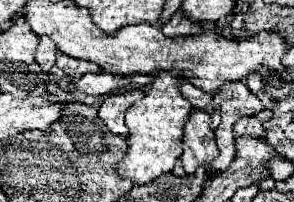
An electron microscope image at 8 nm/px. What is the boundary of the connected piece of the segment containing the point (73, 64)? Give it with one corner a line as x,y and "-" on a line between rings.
58,52
58,60
56,60
56,66
62,68
68,76
74,76
74,78
80,78
88,72
98,72
100,68
92,62
86,62
86,60
78,60
78,58
70,58
62,52

